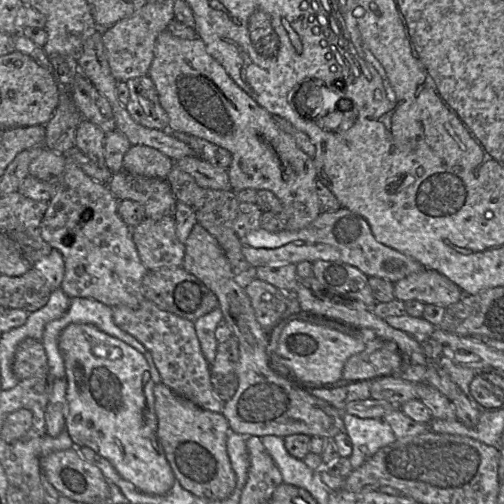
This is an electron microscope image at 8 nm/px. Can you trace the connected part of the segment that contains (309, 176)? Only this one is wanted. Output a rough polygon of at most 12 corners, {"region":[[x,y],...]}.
{"region":[[166,29],[147,76],[170,132],[231,153],[231,191],[288,231],[322,208],[313,159],[208,54]]}

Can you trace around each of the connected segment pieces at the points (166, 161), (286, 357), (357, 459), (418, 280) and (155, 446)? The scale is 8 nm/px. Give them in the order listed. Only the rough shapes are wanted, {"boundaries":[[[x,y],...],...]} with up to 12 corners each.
{"boundaries":[[[135,145],[122,170],[166,179],[174,161],[160,151]],[[292,320],[277,352],[307,389],[340,382],[367,334]],[[343,414],[353,469],[397,440],[382,418]],[[424,269],[394,283],[403,302],[447,308],[464,293],[438,271]],[[62,330],[64,429],[139,490],[176,478],[144,355]]]}

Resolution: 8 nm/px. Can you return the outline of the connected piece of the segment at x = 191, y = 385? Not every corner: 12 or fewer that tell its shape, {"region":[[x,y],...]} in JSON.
{"region":[[144,299],[112,308],[162,384],[222,412],[192,321]]}

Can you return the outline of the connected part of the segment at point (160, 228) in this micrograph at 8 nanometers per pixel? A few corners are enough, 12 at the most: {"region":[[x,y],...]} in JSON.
{"region":[[172,216],[131,229],[148,270],[182,265]]}

